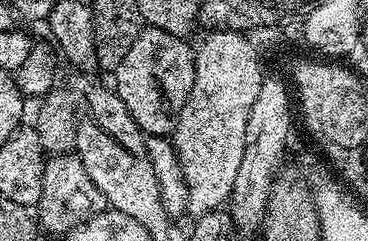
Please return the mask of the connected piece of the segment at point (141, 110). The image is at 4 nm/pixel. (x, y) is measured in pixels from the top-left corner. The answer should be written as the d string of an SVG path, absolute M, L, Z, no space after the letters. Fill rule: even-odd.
M144 27L133 46L129 46L129 54L113 69L115 93L125 102L140 132L147 136L170 137L189 98L189 90L193 90L195 54L187 43L186 39L160 28Z

